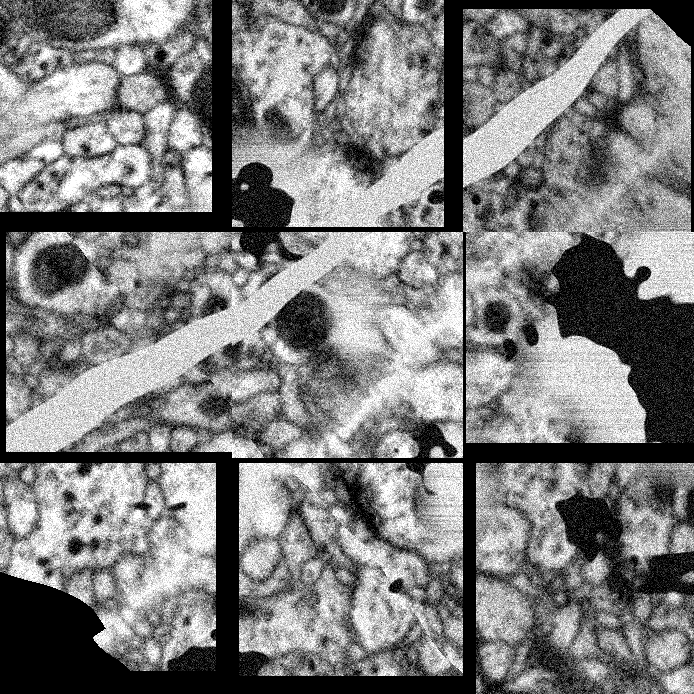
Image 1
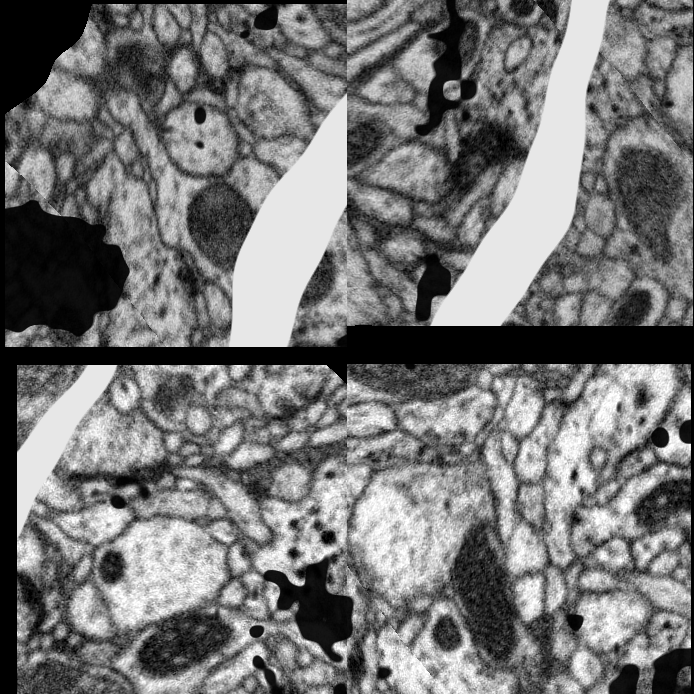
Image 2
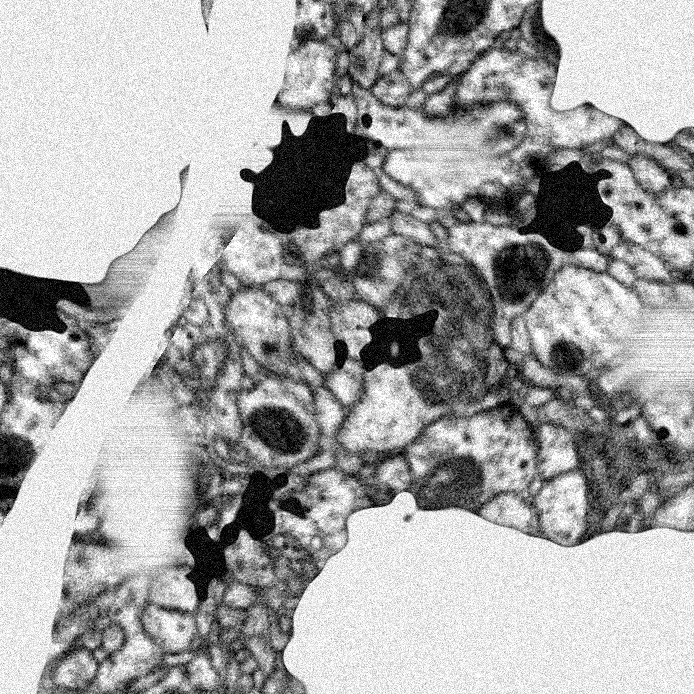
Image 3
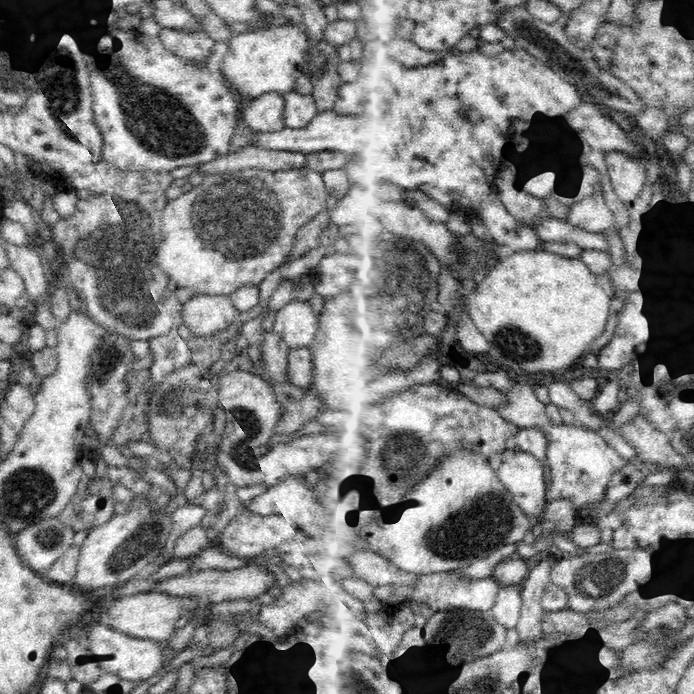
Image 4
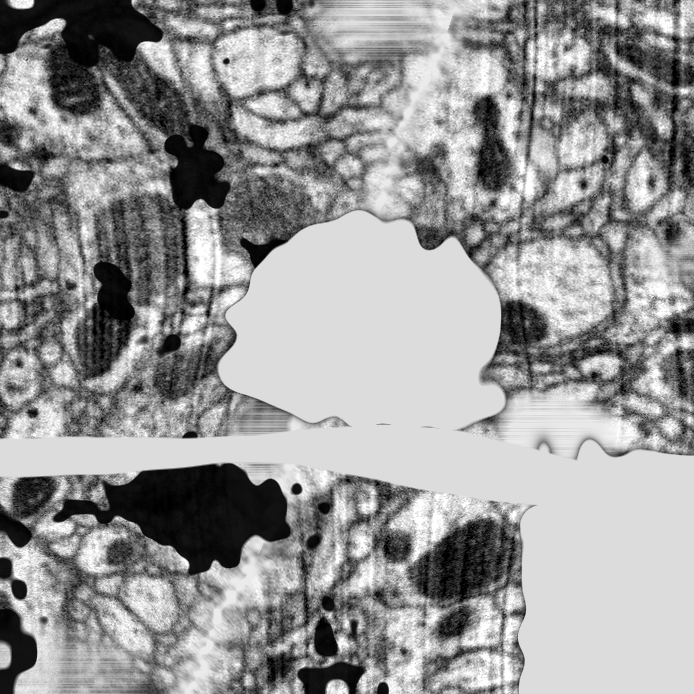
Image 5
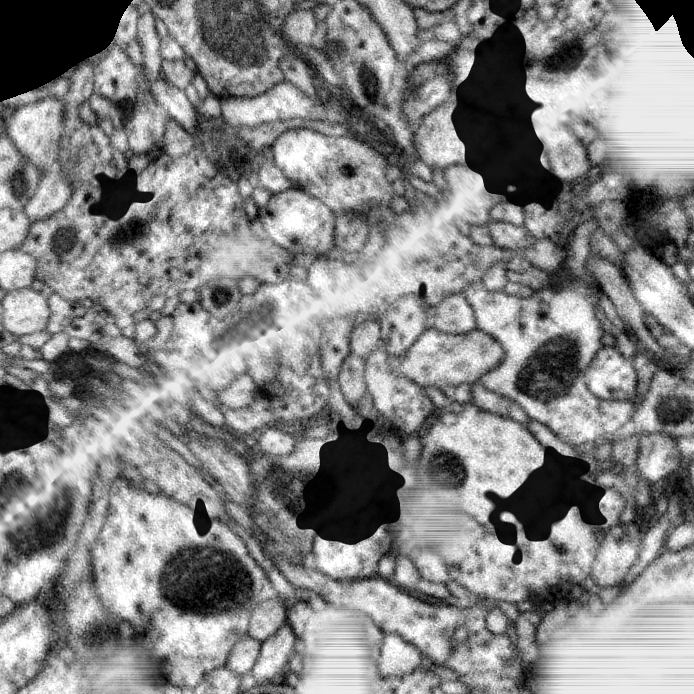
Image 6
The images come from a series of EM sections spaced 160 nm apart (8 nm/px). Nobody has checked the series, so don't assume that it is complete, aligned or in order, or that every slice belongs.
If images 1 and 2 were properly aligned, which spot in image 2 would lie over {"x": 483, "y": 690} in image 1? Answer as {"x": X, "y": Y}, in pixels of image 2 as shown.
{"x": 193, "y": 42}

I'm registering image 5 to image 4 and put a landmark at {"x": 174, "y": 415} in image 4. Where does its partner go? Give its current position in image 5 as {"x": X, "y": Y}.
{"x": 176, "y": 388}

